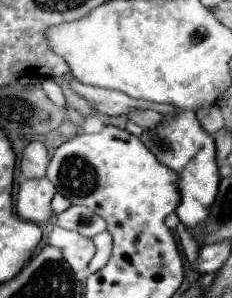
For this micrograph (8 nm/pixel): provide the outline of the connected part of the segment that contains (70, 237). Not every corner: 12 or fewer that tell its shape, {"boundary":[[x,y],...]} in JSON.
{"boundary":[[54,226],[48,240],[74,272],[88,268],[94,242]]}

